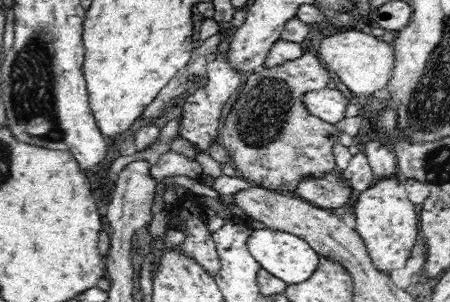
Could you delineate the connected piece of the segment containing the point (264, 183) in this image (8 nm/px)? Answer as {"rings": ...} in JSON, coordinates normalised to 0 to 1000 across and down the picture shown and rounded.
{"rings":[[[704,156],[676,159],[671,185],[660,195],[607,222],[582,222],[551,248],[549,268],[538,281],[540,298],[518,344],[484,447],[484,470],[507,500],[513,540],[524,570],[536,573],[536,589],[573,619],[651,649],[660,646],[651,636],[678,586],[709,593],[718,573],[749,566],[740,493],[753,474],[760,440],[747,414],[704,394],[673,344],[678,308],[709,301],[731,275],[727,232],[709,205]]]}

